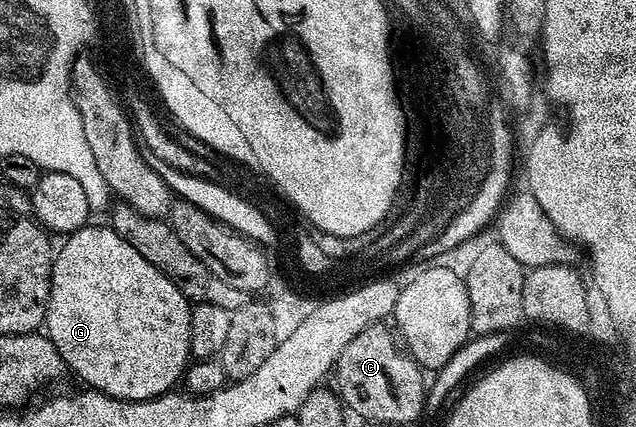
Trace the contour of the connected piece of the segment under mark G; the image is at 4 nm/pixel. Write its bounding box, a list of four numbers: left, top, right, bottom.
[46,225,193,403]

